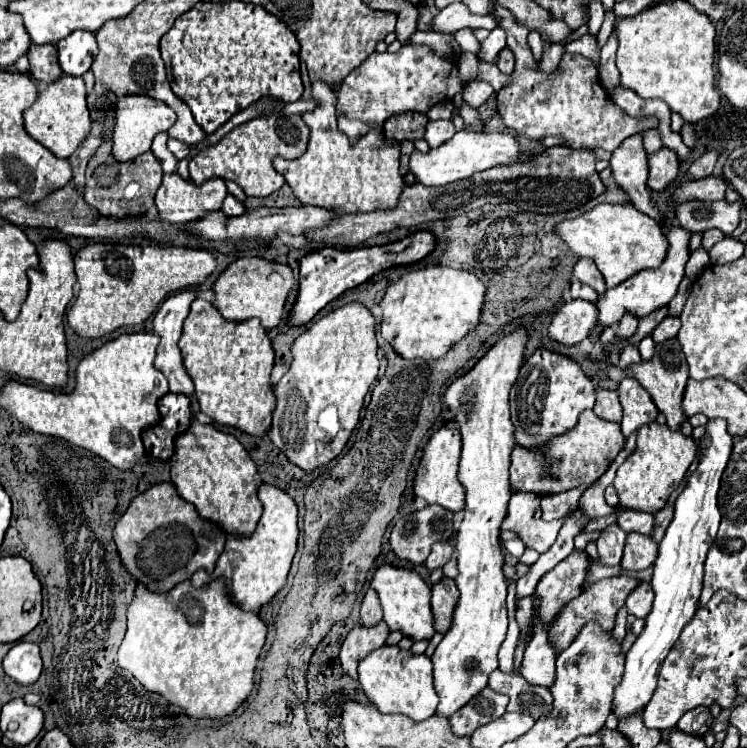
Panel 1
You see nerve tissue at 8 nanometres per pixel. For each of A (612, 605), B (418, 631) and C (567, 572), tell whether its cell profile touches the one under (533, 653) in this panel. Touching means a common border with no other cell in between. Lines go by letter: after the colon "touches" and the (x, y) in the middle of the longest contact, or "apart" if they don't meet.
A: touches (551, 641)
B: apart
C: touches (538, 612)

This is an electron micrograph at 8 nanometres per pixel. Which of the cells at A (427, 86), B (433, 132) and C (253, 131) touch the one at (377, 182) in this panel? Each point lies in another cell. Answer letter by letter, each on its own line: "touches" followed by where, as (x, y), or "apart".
A: touches (344, 132)
B: apart
C: touches (295, 158)

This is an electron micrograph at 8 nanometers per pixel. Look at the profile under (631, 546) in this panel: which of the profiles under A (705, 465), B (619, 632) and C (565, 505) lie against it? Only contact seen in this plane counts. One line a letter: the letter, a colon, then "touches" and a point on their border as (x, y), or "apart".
A: touches (657, 554)
B: apart
C: apart

